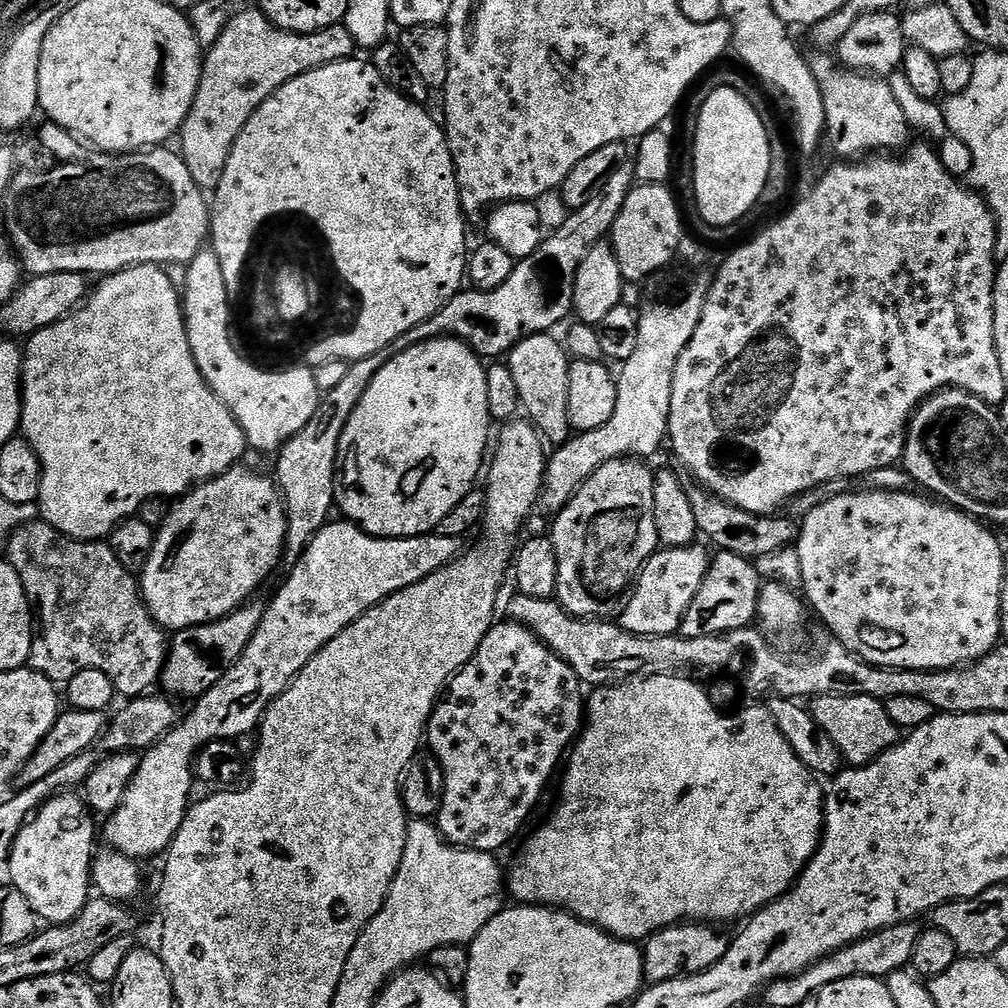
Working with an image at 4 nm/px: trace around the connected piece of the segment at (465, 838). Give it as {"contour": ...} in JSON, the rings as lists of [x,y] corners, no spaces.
{"contour":[[[493,623],[486,638],[482,638],[482,646],[478,646],[474,658],[470,658],[467,666],[449,680],[446,691],[436,701],[436,709],[432,711],[432,716],[428,720],[426,733],[427,747],[432,747],[431,755],[438,758],[444,771],[444,797],[440,811],[434,817],[436,827],[439,828],[441,836],[456,848],[472,848],[475,852],[491,852],[493,854],[499,853],[499,848],[506,847],[511,842],[512,836],[519,834],[520,827],[527,822],[532,807],[539,802],[540,795],[543,794],[544,787],[548,784],[548,779],[556,772],[556,767],[558,767],[558,772],[570,745],[577,739],[586,719],[586,692],[583,692],[585,689],[582,687],[582,681],[576,677],[576,671],[565,660],[558,658],[558,654],[554,654],[554,650],[546,647],[525,624],[500,623]]]}

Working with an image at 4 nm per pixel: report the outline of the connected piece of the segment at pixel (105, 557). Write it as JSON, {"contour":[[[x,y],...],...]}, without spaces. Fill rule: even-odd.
{"contour":[[[33,522],[24,524],[13,532],[6,545],[6,559],[8,564],[18,574],[18,578],[24,587],[24,593],[29,604],[34,609],[35,619],[38,621],[38,631],[35,633],[32,642],[32,659],[30,667],[33,672],[40,672],[47,680],[55,682],[57,685],[64,686],[78,670],[102,670],[110,682],[114,682],[117,693],[124,698],[135,698],[145,695],[149,691],[151,684],[155,685],[160,679],[160,672],[164,669],[164,658],[166,655],[166,632],[157,624],[155,618],[148,612],[148,607],[144,605],[144,596],[140,593],[140,586],[137,577],[129,569],[114,558],[114,550],[107,544],[99,540],[72,540],[68,536],[61,536],[51,524],[47,522]]]}

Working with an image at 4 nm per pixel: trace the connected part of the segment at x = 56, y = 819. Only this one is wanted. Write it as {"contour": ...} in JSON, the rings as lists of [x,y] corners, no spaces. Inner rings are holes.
{"contour":[[[61,794],[40,805],[36,815],[22,826],[18,838],[14,838],[12,853],[6,861],[8,876],[12,879],[9,880],[11,887],[17,888],[26,898],[26,902],[30,902],[37,917],[41,921],[48,920],[44,922],[49,925],[69,924],[71,920],[78,918],[78,914],[88,904],[88,888],[90,892],[92,884],[92,861],[94,849],[97,847],[96,836],[98,840],[98,824],[95,822],[97,823],[79,795]]]}

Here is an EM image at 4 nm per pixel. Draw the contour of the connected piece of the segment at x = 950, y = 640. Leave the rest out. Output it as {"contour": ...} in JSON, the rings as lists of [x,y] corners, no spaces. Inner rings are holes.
{"contour":[[[849,490],[841,496],[829,496],[827,500],[814,506],[814,510],[805,512],[802,517],[800,535],[796,537],[794,547],[801,558],[802,592],[811,611],[815,615],[816,612],[820,615],[821,622],[832,631],[831,635],[839,640],[844,648],[865,660],[866,663],[876,665],[877,668],[909,668],[934,672],[942,668],[958,668],[973,660],[981,660],[986,654],[990,654],[1002,640],[1000,603],[1002,602],[1002,582],[1006,578],[1004,548],[1000,545],[999,538],[991,532],[993,529],[977,517],[953,508],[950,504],[929,498],[924,494],[915,496],[915,491],[912,490],[907,492],[863,491]]]}

